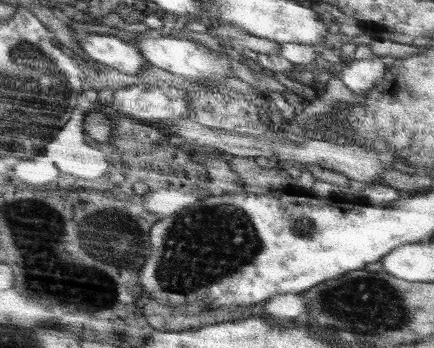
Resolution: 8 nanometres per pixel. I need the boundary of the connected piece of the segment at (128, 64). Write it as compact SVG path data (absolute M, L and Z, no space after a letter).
M91 34L87 38L78 39L76 36L74 37L78 40L78 46L82 47L82 50L90 56L93 60L100 62L101 64L106 64L108 66L112 66L116 68L117 71L121 73L127 74L128 76L138 76L146 67L150 67L150 62L144 58L144 54L142 54L142 50L138 48L138 46L134 46L132 42L128 42L128 39L125 36L119 35L111 35L111 34Z

